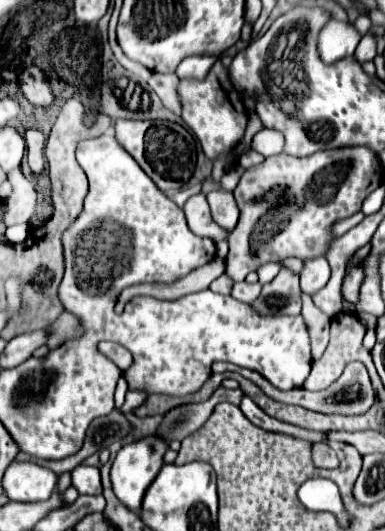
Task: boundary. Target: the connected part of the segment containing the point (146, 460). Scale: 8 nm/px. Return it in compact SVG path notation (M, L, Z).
M148 435L140 441L134 441L134 443L128 443L124 445L116 459L114 459L114 465L112 465L112 471L110 471L110 479L112 479L112 487L114 487L114 493L116 497L128 507L132 509L134 513L140 511L140 505L142 505L142 497L148 489L148 485L154 481L154 477L160 473L164 461L164 453L168 449L168 441L158 437L158 435Z

